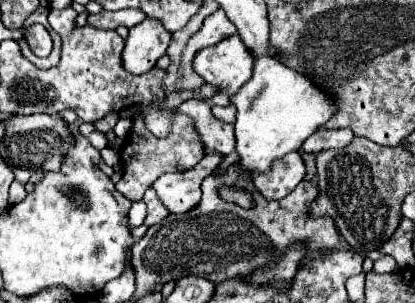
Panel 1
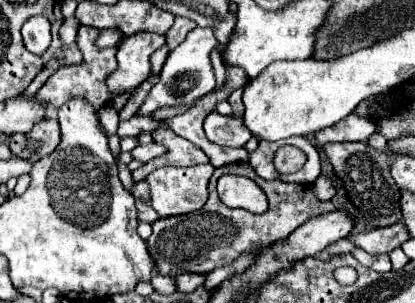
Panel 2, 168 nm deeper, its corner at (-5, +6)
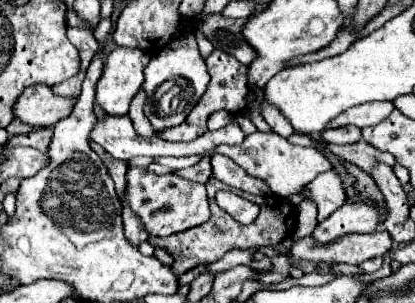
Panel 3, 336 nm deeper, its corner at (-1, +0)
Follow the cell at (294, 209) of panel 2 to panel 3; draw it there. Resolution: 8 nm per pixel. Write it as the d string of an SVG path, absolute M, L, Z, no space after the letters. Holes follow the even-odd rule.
M210 177L210 181L206 183L206 191L208 191L208 201L210 201L210 209L212 209L212 217L204 223L204 225L198 225L198 227L192 227L188 231L182 231L182 233L176 233L176 235L168 235L168 237L150 237L148 243L150 245L158 245L158 247L164 247L166 251L172 251L172 257L174 257L174 265L172 265L172 271L182 275L186 273L188 269L196 267L196 265L210 265L218 259L224 257L226 251L232 251L232 249L250 249L250 247L266 247L266 245L276 245L280 241L284 241L286 237L292 235L294 231L294 223L296 223L296 207L292 203L288 203L284 197L278 197L278 195L268 195L268 197L258 197L258 195L250 195L250 193L244 193L242 197L256 203L260 207L260 213L256 217L254 223L250 225L240 225L236 223L234 219L230 219L228 213L224 213L216 201L214 201L214 195L218 191L218 185L224 185L222 181Z

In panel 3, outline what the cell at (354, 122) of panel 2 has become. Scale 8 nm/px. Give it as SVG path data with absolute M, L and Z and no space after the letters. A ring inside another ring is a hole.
M338 127L338 129L328 129L322 133L324 143L336 143L336 145L346 145L346 143L356 143L360 141L360 129L358 127Z

